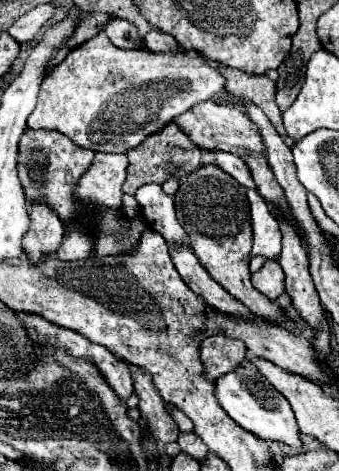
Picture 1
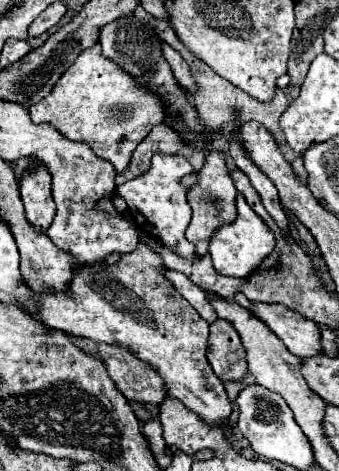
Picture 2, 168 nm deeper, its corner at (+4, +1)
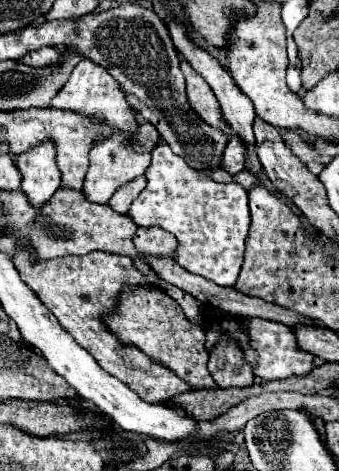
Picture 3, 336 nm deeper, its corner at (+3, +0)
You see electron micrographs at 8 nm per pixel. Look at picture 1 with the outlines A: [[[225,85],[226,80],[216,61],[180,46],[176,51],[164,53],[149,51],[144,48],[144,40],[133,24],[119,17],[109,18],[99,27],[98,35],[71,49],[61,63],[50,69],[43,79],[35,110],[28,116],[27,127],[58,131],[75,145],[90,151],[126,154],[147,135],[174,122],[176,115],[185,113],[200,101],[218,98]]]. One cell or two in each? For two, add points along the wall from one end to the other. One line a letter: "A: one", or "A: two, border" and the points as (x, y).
A: two, border (99, 32), (101, 31), (114, 45), (121, 48), (143, 48)

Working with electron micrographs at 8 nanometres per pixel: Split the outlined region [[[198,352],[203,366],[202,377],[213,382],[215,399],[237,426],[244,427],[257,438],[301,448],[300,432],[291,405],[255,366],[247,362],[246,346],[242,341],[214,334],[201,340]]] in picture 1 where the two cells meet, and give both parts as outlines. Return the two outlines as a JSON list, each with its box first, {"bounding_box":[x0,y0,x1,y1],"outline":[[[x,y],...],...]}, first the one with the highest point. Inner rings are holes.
[{"bounding_box":[198,334,247,382],"outline":[[[214,334],[202,339],[198,352],[203,366],[202,377],[211,382],[241,362],[247,361],[246,346],[242,341],[223,334]]]},{"bounding_box":[213,361,301,448],"outline":[[[247,361],[241,362],[228,373],[214,379],[213,386],[215,399],[237,426],[244,427],[250,434],[257,435],[257,438],[277,440],[291,448],[301,448],[300,432],[291,405],[255,366]]]}]

